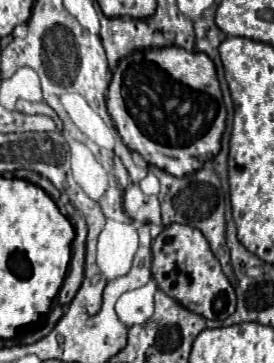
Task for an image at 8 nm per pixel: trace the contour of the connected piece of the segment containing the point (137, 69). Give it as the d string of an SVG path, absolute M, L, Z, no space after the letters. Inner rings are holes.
M176 45L132 51L118 61L106 103L124 145L130 151L140 153L150 165L156 165L174 177L184 177L196 169L202 169L220 151L220 141L226 129L226 107L214 63L206 53L186 51Z

